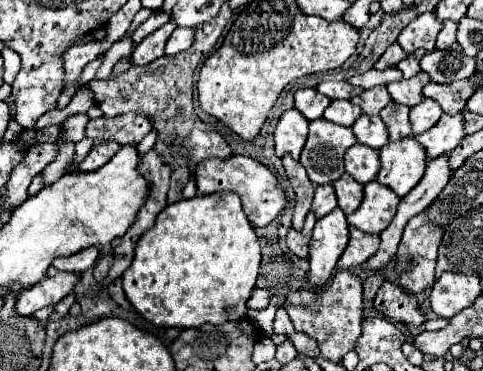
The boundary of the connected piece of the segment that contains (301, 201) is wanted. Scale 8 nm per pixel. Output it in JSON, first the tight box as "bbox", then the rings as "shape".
{"bbox":[282,155,314,229],"shape":[[[284,155],[282,163],[284,163],[286,175],[288,175],[288,179],[296,191],[296,207],[294,207],[292,225],[294,225],[294,229],[302,229],[306,213],[310,211],[310,205],[314,199],[314,187],[306,175],[306,169],[298,161],[294,161],[290,155]]]}

